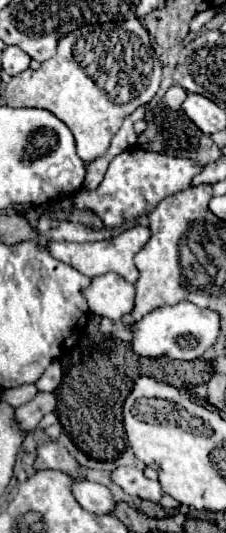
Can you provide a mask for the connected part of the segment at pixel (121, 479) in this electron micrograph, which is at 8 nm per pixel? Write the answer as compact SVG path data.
M129 466L115 468L111 472L111 480L117 486L121 486L125 490L125 494L129 494L129 496L137 496L137 498L151 500L151 502L159 502L159 498L163 496L159 482L145 478L139 468L129 468Z

